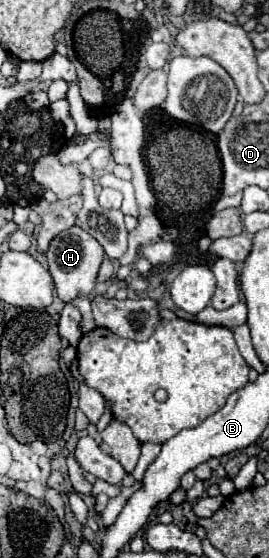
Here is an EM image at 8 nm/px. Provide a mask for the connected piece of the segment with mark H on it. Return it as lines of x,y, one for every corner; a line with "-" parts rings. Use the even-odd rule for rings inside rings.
73,226
61,232
59,236
55,236
47,248
47,262
49,262
49,272
55,280
57,296
63,302
71,302
77,296
91,294
91,290
95,288
97,272
99,272
103,258
105,258
105,252
101,244
93,236
89,236
85,230
81,230
79,226

